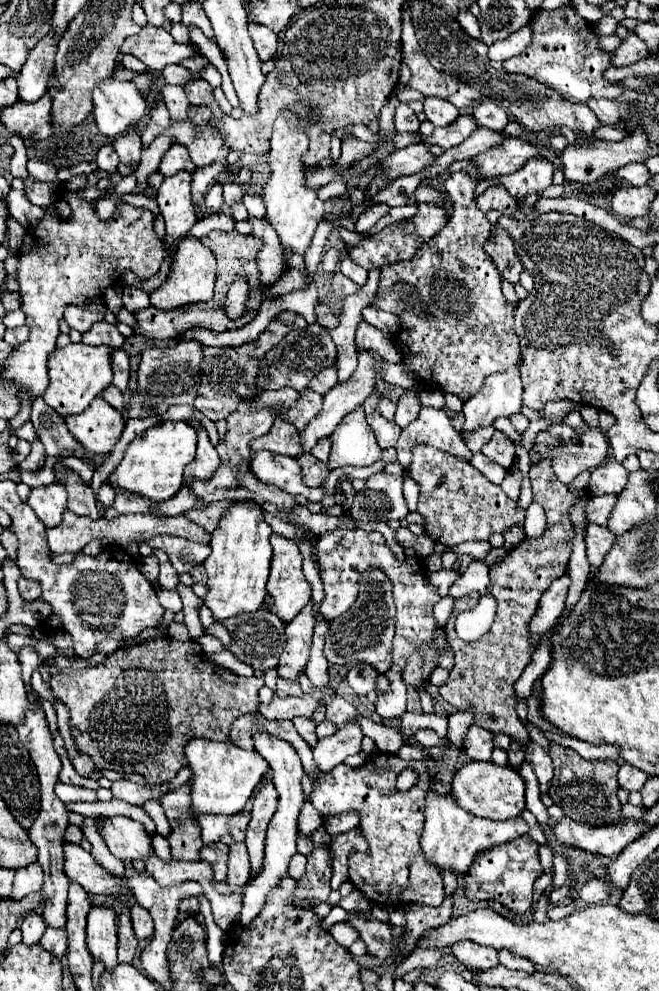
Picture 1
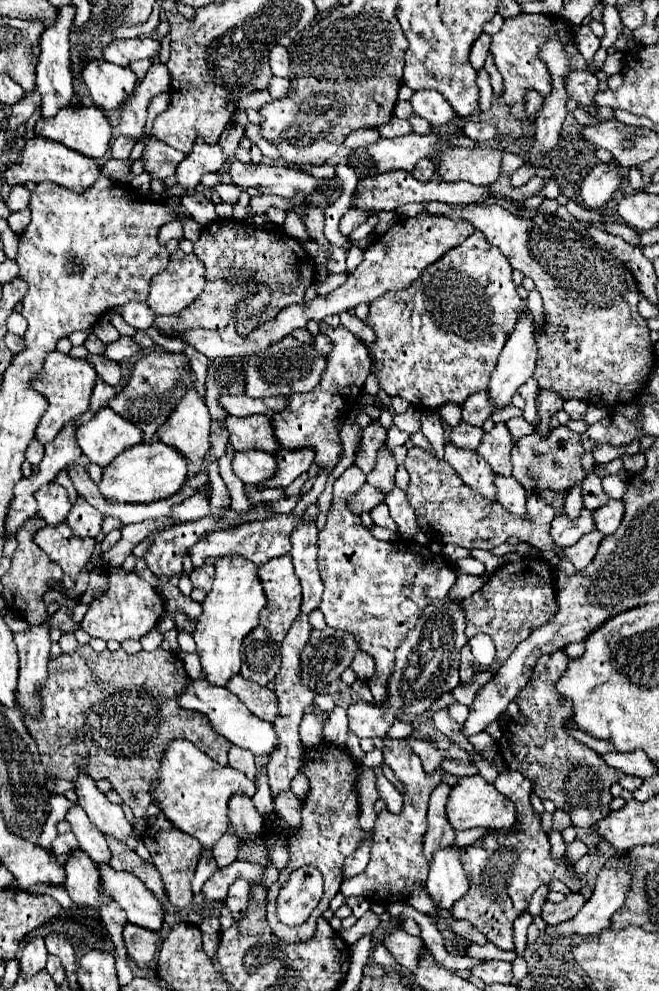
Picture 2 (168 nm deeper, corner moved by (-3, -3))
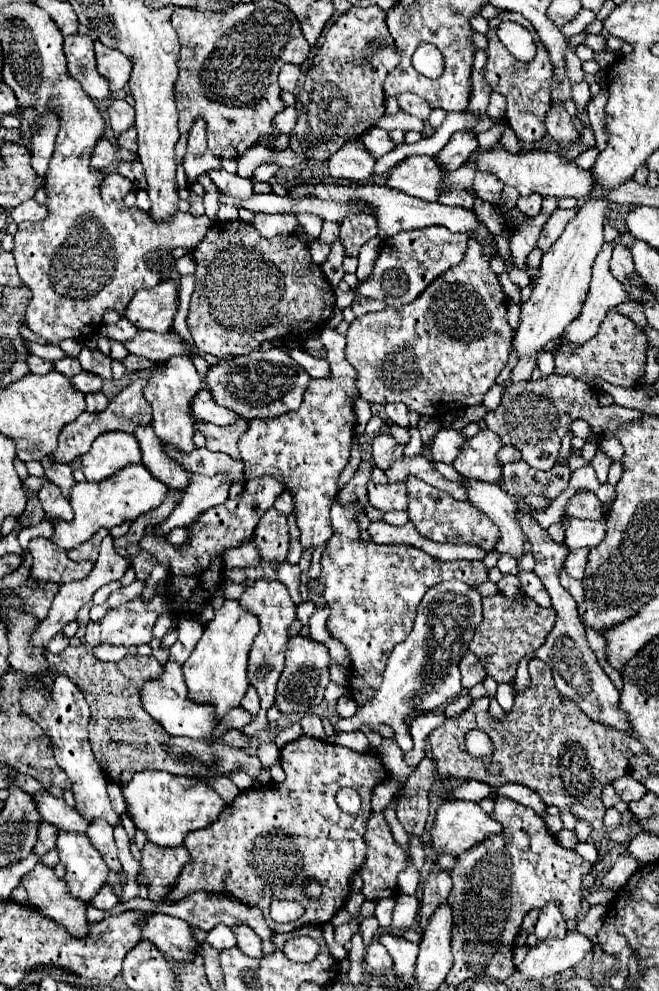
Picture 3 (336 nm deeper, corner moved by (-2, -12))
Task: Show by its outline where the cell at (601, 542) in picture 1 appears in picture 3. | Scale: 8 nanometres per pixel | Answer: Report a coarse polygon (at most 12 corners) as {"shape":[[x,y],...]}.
{"shape":[[589,548],[571,550],[565,566],[573,578],[583,576]]}

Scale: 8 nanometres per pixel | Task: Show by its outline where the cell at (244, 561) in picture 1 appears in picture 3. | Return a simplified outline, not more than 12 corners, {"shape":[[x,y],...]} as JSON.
{"shape":[[225,600],[181,666],[221,720],[247,690],[259,618]]}

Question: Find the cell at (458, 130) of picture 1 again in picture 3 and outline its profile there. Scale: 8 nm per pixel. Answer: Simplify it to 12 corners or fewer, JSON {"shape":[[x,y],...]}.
{"shape":[[349,140],[329,158],[329,174],[365,184],[377,158],[363,140]]}

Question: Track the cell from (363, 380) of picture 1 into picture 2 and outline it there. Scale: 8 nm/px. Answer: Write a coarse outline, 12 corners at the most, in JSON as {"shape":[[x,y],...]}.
{"shape":[[278,451],[262,487],[288,487],[312,463],[312,451]]}

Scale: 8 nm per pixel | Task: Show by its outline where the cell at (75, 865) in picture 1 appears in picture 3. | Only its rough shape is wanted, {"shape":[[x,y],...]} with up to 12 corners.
{"shape":[[147,912],[139,918],[145,940],[173,960],[197,950],[189,924]]}

